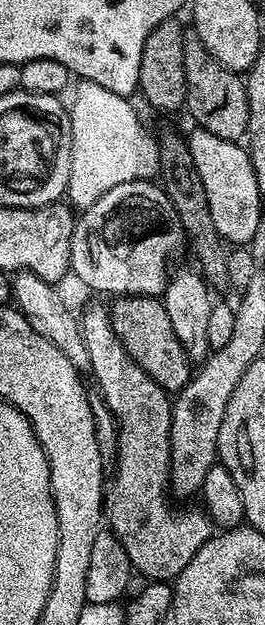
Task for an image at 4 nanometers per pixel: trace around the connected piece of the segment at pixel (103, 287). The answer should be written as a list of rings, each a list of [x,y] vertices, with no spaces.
[[[149,180],[119,183],[76,215],[71,232],[69,269],[72,277],[77,277],[87,289],[98,290],[101,294],[157,296],[164,291],[171,273],[169,257],[186,242],[185,229],[179,224],[175,208],[160,185]]]

